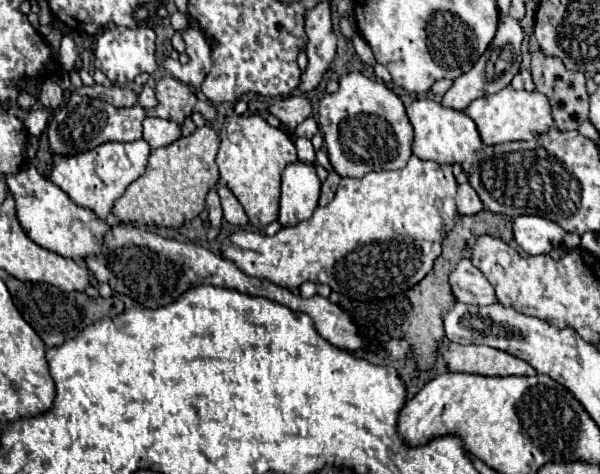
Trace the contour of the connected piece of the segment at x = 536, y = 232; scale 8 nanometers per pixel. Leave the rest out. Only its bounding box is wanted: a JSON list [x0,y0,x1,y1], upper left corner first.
[514,216,564,254]

